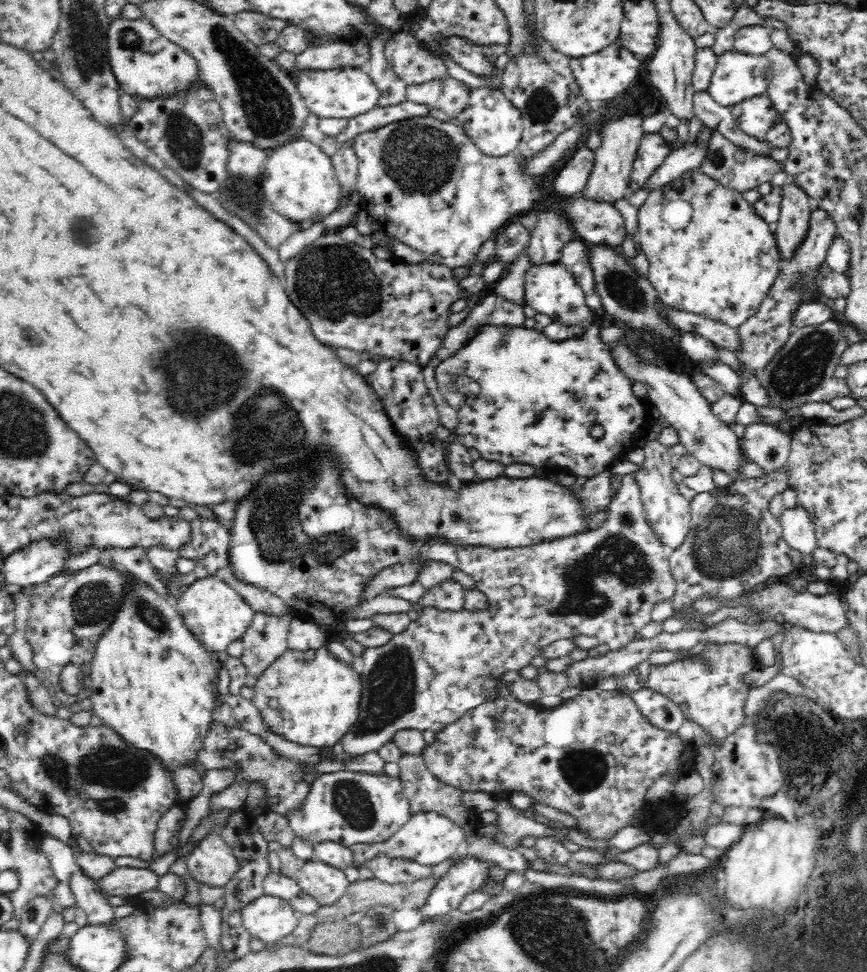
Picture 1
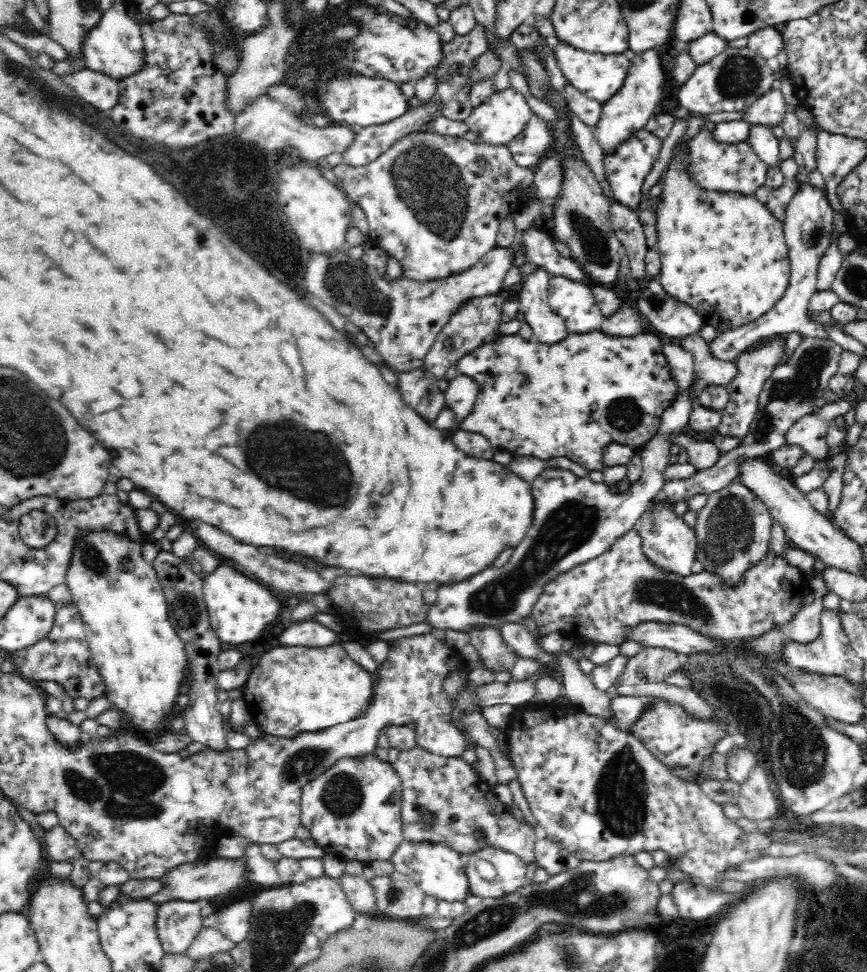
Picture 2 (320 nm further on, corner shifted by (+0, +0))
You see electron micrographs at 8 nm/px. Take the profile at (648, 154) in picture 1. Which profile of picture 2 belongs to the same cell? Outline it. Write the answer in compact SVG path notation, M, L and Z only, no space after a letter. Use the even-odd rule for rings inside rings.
M644 128L632 135L627 142L620 144L620 147L616 148L615 152L605 155L604 164L607 178L618 201L638 210L641 203L641 187L644 185L645 178L650 174L650 170L654 168L654 162L658 160L662 142L663 139L654 136L648 129Z

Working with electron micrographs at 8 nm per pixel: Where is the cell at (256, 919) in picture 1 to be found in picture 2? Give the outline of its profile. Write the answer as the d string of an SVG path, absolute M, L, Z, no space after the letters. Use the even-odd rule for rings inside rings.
M242 900L232 903L220 910L215 928L218 928L224 936L235 943L244 942L252 928L252 900Z

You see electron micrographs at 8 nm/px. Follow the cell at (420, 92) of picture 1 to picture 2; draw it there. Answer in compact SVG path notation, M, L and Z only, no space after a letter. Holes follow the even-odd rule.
M476 26L462 36L454 36L452 42L442 43L442 60L440 60L438 68L431 72L436 78L434 94L428 100L420 100L414 96L406 98L408 109L438 105L438 115L440 116L460 121L468 118L474 108L470 101L473 75L475 74L473 71L475 70L477 59L482 57L488 50L489 47L488 43L486 43L486 37L484 37L484 29L480 29L480 26Z

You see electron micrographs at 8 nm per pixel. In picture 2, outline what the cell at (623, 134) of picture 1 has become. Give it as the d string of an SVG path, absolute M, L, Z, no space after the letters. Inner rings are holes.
M650 50L640 55L635 55L631 61L631 70L627 80L619 92L602 106L602 115L596 123L598 140L604 154L612 154L620 144L627 142L639 130L642 130L656 115L658 105L664 97L665 86L669 83L669 76L664 72L658 50Z

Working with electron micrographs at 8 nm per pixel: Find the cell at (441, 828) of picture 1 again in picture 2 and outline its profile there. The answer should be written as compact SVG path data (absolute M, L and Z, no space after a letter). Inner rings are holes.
M404 839L400 841L389 861L395 871L411 877L424 891L424 894L438 901L464 901L470 896L464 872L465 857L446 843Z

